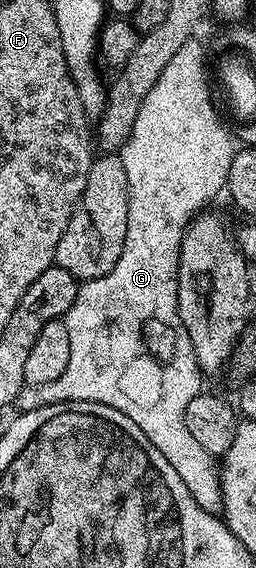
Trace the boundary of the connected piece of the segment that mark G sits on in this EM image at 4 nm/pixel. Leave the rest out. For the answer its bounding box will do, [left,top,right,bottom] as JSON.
[16,36,236,511]

